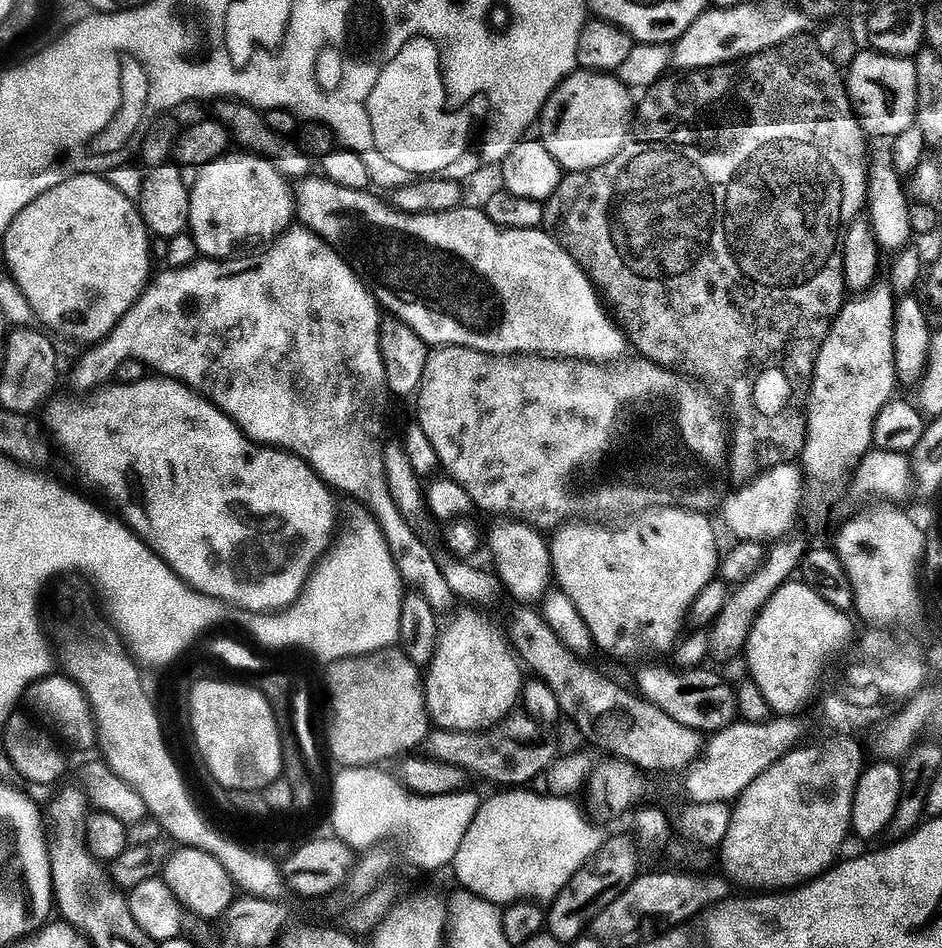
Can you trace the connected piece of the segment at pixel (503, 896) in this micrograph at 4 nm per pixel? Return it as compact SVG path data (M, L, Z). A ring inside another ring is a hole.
M504 790L501 796L485 799L470 830L466 830L466 838L462 838L462 846L458 846L454 861L459 887L497 906L513 906L521 902L535 902L540 906L551 904L576 871L595 856L602 843L602 836L590 830L570 801L552 794L539 796L536 792L526 791L530 790Z

